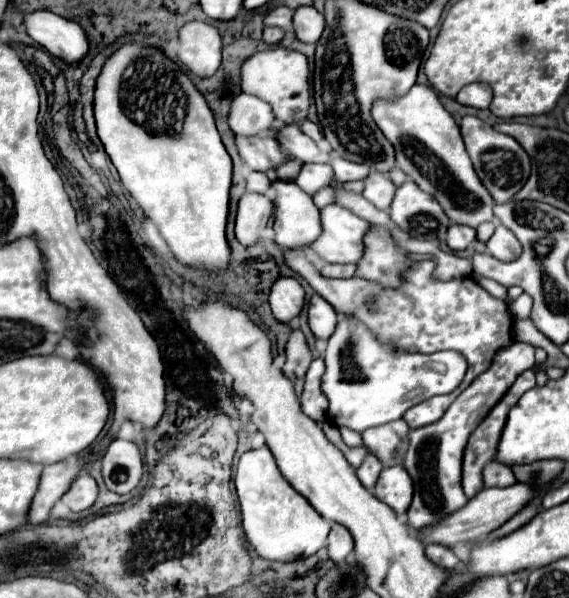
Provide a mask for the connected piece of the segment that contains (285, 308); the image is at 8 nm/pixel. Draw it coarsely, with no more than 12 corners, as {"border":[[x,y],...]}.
{"border":[[279,278],[269,294],[273,316],[289,324],[305,304],[295,278]]}

